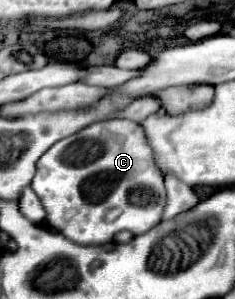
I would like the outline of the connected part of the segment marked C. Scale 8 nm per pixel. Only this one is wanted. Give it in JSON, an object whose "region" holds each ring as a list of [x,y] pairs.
{"region":[[[131,120],[93,122],[91,126],[55,142],[37,162],[33,190],[45,206],[47,224],[79,244],[105,244],[121,230],[143,234],[163,220],[163,206],[167,204],[163,172],[155,166],[153,150],[143,128]]]}

